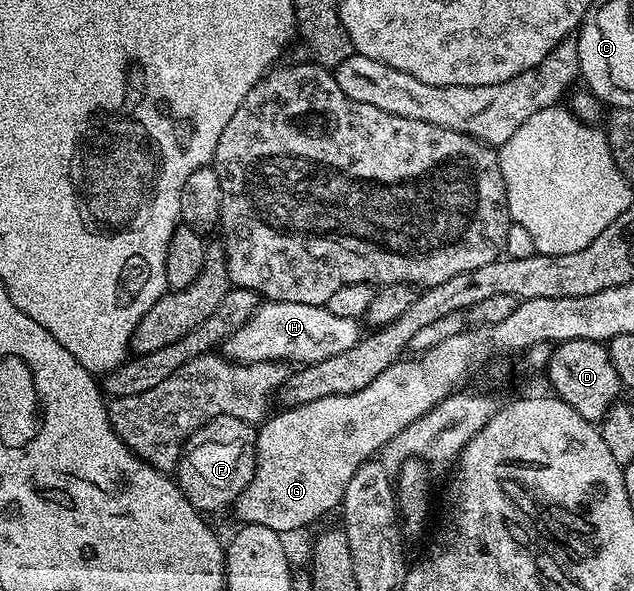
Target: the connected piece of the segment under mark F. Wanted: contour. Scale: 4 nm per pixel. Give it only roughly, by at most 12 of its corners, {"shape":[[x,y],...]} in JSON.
{"shape":[[220,415],[174,478],[197,511],[229,510],[256,475],[253,424]]}

